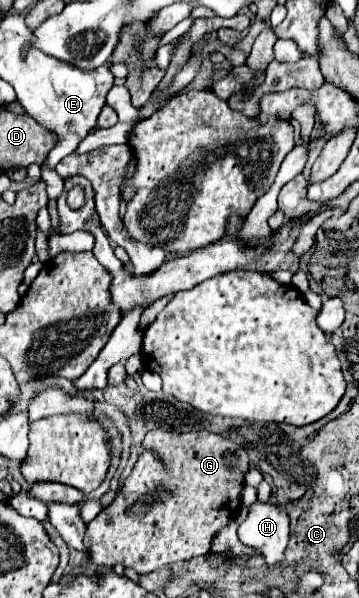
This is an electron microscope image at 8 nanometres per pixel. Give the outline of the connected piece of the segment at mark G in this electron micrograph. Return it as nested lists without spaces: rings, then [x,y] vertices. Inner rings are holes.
[[[151,430],[145,436],[145,450],[139,456],[131,476],[119,490],[111,506],[107,506],[89,526],[85,534],[87,560],[91,564],[115,566],[121,562],[125,568],[133,568],[139,574],[149,574],[159,566],[187,560],[193,556],[205,556],[211,548],[213,534],[223,528],[231,518],[235,518],[235,506],[239,504],[239,494],[243,490],[243,474],[249,468],[247,452],[231,440],[211,432],[163,432]],[[151,450],[159,452],[161,460],[155,460]]]

